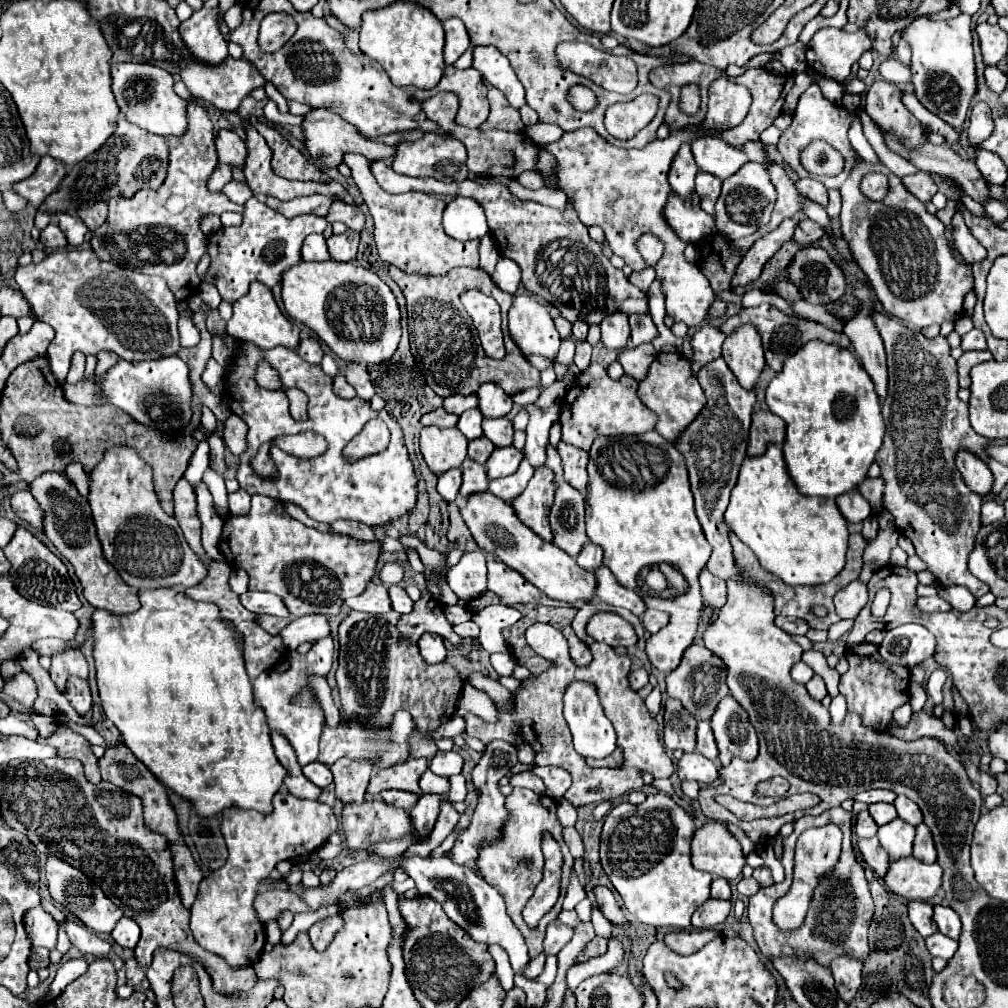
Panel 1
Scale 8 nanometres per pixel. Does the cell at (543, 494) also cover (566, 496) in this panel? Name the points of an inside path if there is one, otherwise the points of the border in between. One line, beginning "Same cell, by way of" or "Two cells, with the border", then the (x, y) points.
Two cells, with the border (545, 465), (553, 470), (557, 487), (554, 504), (550, 509), (549, 516), (550, 527), (552, 527), (553, 533), (552, 542)

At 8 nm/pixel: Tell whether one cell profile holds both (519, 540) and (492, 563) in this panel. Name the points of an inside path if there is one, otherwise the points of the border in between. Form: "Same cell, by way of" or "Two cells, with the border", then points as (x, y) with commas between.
Two cells, with the border (487, 556), (495, 555), (499, 560), (507, 564), (509, 568), (519, 572), (533, 586), (542, 590), (549, 598), (558, 600), (561, 604)

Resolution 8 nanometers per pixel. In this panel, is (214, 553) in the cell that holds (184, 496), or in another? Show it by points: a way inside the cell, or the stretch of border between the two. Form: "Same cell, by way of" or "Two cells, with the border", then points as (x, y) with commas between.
Two cells, with the border (194, 486), (196, 501), (198, 504), (198, 515), (200, 516), (202, 524), (202, 545), (205, 549), (205, 558)

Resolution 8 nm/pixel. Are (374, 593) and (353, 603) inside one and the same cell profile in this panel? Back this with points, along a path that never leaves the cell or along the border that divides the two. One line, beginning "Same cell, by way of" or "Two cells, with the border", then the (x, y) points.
Same cell, by way of (363, 600)

